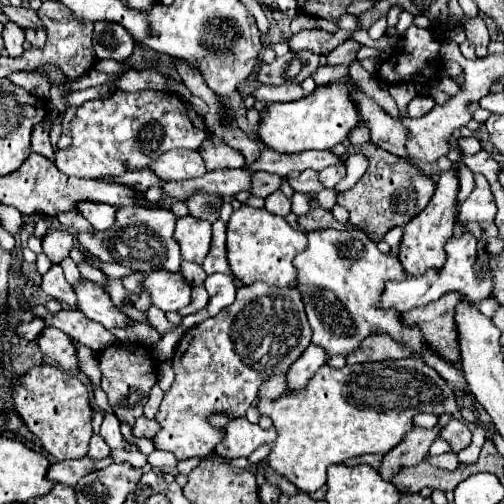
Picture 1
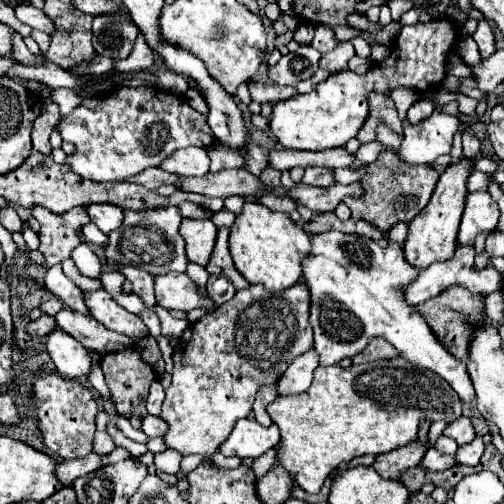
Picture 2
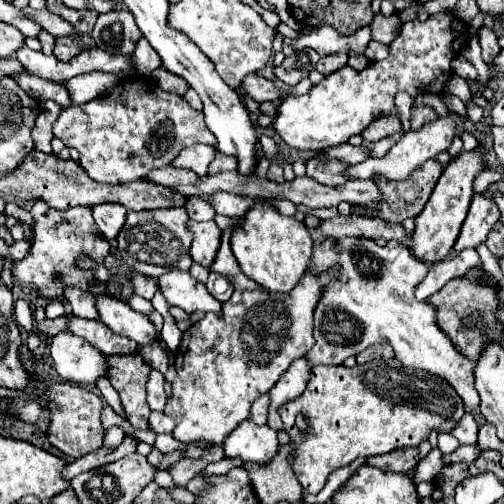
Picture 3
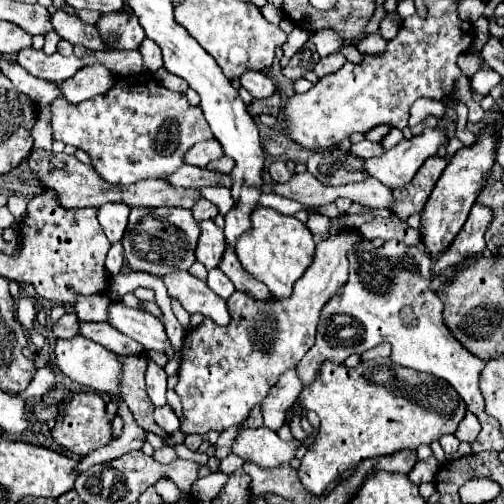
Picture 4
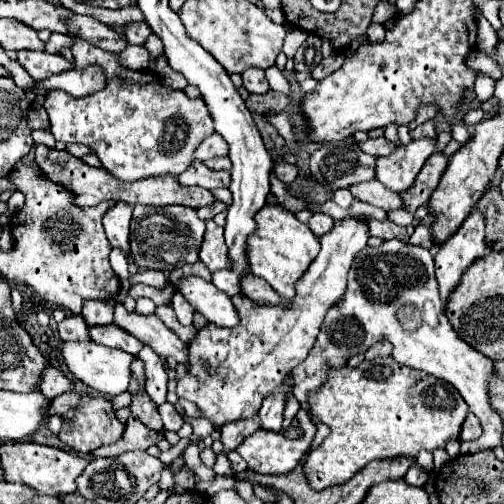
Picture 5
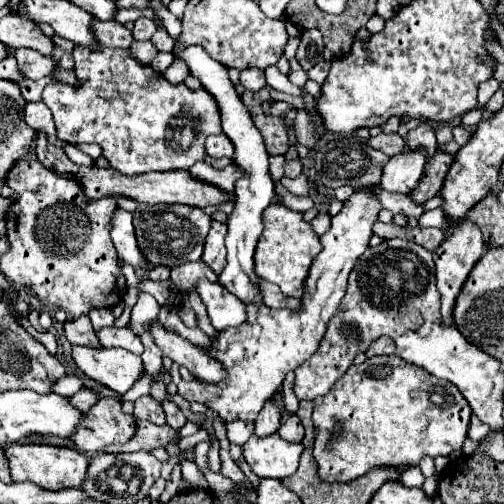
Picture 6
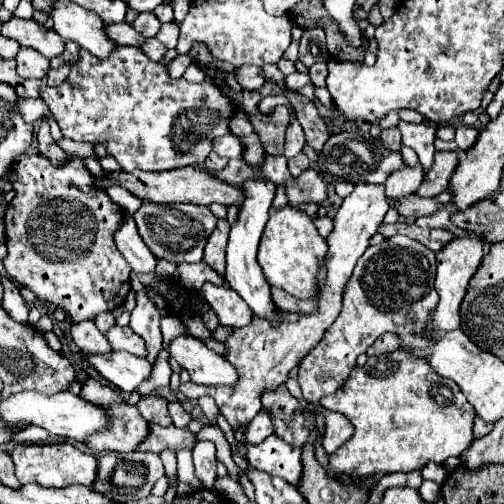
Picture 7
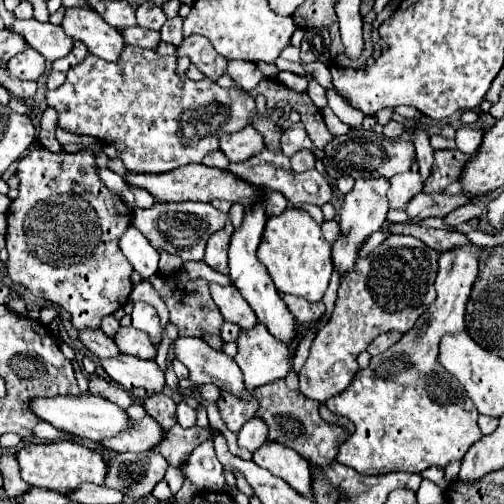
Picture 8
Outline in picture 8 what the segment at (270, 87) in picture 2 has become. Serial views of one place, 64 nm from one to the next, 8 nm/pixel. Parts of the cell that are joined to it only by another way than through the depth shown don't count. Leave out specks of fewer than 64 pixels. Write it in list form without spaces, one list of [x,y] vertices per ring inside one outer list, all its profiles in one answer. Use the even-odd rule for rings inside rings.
[[[230,60],[228,62],[228,74],[232,76],[232,80],[244,88],[244,90],[252,90],[260,84],[260,80],[264,78],[262,72],[256,68],[256,64],[252,62],[242,62],[242,60]]]

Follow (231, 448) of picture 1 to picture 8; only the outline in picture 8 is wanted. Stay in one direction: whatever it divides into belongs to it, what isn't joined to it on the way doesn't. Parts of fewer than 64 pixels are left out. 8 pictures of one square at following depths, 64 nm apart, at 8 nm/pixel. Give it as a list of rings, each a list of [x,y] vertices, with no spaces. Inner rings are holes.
[[[266,440],[254,454],[252,460],[260,466],[270,470],[274,476],[288,482],[296,492],[302,496],[308,494],[308,488],[312,484],[310,476],[310,464],[292,448]]]

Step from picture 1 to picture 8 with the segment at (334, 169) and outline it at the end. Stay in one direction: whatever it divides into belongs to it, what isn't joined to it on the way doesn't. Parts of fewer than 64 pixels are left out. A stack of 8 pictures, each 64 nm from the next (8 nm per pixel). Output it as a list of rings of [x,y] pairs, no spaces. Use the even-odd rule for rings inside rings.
[[[404,172],[404,174],[396,174],[390,180],[390,188],[388,188],[388,200],[390,200],[390,208],[400,208],[404,210],[404,204],[408,204],[408,200],[412,200],[412,196],[416,196],[422,190],[422,178],[420,172]]]

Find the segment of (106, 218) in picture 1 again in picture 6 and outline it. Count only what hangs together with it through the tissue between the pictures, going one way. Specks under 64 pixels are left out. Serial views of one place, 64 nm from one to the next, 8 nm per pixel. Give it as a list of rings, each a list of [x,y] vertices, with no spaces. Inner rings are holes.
[[[116,208],[112,214],[112,228],[110,238],[114,242],[114,248],[118,256],[132,264],[134,268],[144,268],[144,256],[140,256],[140,248],[136,248],[136,236],[132,226],[132,212],[126,212],[122,208]]]

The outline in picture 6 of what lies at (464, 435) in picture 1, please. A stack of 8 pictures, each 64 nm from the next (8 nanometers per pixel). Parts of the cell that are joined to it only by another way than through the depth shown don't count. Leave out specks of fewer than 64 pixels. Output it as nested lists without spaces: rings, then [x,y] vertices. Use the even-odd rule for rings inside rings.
[[[474,414],[470,418],[470,426],[468,426],[468,438],[474,442],[480,442],[484,436],[488,434],[488,426],[484,422],[480,422]]]

